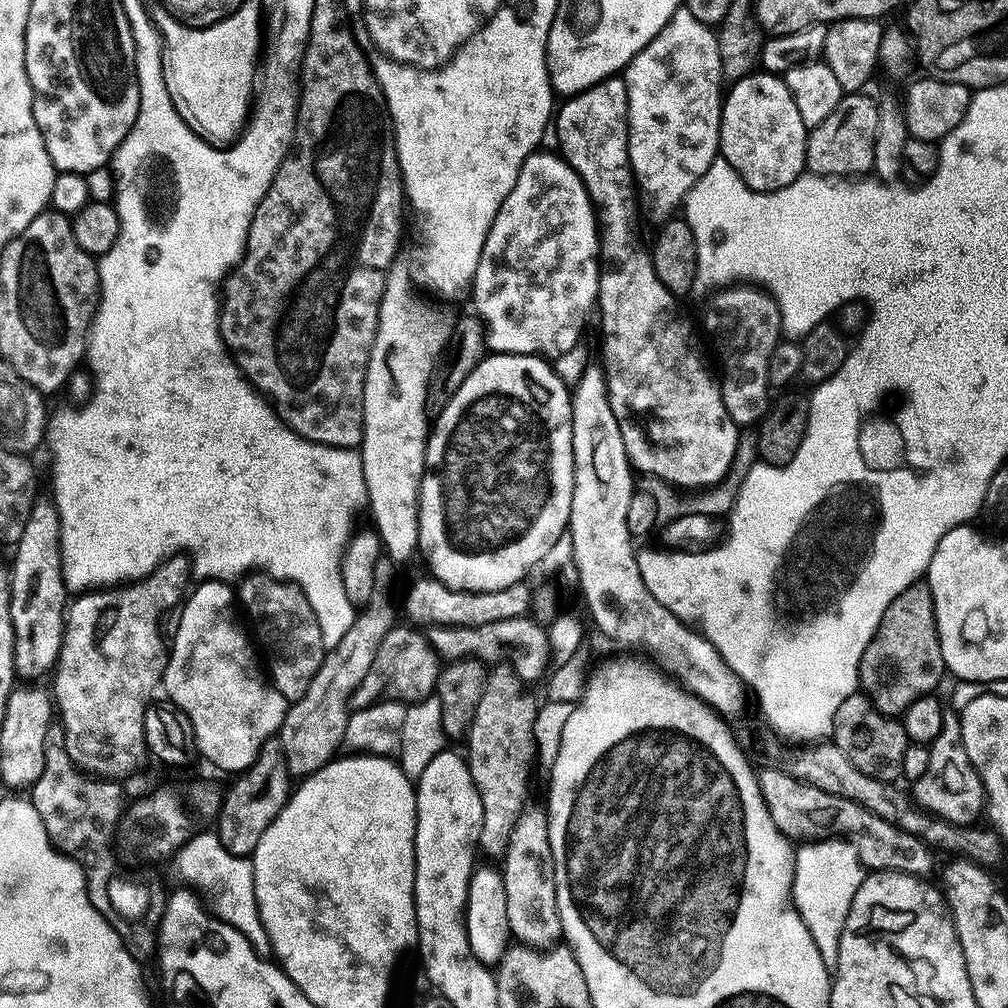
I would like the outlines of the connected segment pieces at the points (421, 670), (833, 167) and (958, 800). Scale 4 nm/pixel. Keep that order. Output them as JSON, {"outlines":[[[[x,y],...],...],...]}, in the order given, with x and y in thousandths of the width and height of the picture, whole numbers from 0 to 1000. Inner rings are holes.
{"outlines":[[[[409,621],[404,622],[389,623],[387,628],[380,633],[366,668],[349,689],[348,699],[352,703],[382,694],[396,695],[402,699],[413,698],[432,688],[438,656],[433,644],[429,642],[428,634],[422,628],[421,631],[417,628],[420,626]]],[[[856,90],[838,93],[827,105],[827,113],[802,132],[800,167],[811,175],[850,176],[866,170],[867,132],[871,130],[872,102]]],[[[948,708],[938,709],[935,724],[931,732],[926,734],[921,742],[923,760],[919,760],[919,768],[911,772],[903,782],[903,789],[912,801],[927,810],[934,810],[947,817],[967,818],[968,813],[978,802],[976,777],[966,764],[958,744],[954,740],[954,724],[952,712]]]]}

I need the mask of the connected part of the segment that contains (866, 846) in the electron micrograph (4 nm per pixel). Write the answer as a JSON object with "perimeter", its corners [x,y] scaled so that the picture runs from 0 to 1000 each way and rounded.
{"perimeter":[[[758,760],[752,766],[754,787],[775,827],[787,835],[813,835],[822,831],[836,831],[847,839],[858,862],[866,865],[898,865],[904,869],[924,870],[930,850],[919,835],[907,827],[863,808],[843,792],[819,788],[812,780],[804,780],[774,762]]]}

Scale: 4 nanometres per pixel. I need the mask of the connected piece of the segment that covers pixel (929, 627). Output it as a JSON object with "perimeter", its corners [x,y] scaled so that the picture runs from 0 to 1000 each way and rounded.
{"perimeter":[[[910,577],[895,585],[895,589],[891,589],[891,593],[887,593],[887,597],[879,601],[879,609],[875,609],[875,617],[855,649],[852,686],[860,690],[877,710],[889,712],[900,704],[903,696],[911,696],[911,692],[926,689],[936,671],[938,671],[937,643],[933,640],[929,624],[925,586],[920,578]]]}

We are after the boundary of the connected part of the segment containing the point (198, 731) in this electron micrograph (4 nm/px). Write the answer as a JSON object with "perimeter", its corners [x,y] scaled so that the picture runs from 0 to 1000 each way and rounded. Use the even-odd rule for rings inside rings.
{"perimeter":[[[203,575],[195,580],[194,584],[191,582],[186,588],[178,604],[179,616],[175,619],[175,632],[172,635],[170,632],[169,635],[167,660],[163,662],[161,683],[162,686],[167,686],[167,690],[171,693],[168,695],[178,702],[181,708],[185,708],[185,712],[188,712],[193,745],[197,749],[199,746],[212,761],[219,762],[222,766],[230,766],[229,768],[237,768],[254,755],[263,733],[277,727],[288,695],[270,680],[259,656],[258,659],[254,656],[255,644],[247,628],[242,628],[234,616],[236,591],[231,580],[221,575]]]}

